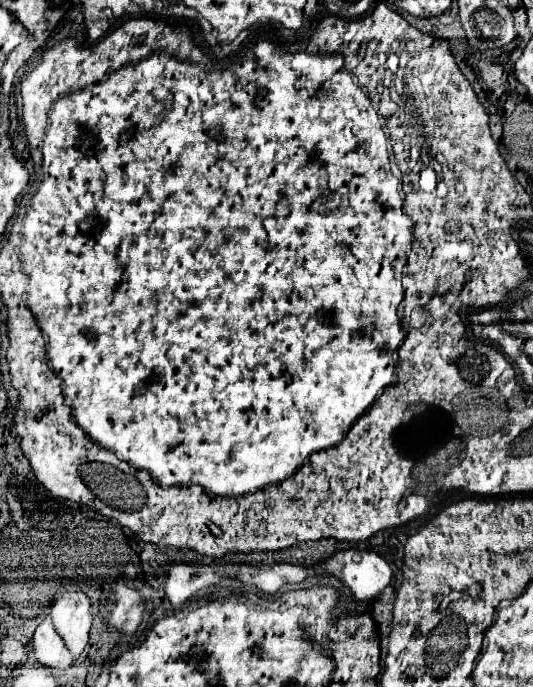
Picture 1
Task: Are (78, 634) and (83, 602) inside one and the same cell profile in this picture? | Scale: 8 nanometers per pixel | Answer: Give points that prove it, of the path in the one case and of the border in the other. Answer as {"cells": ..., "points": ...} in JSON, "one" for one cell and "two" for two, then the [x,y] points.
{"cells":"one","points":[[74,618]]}

